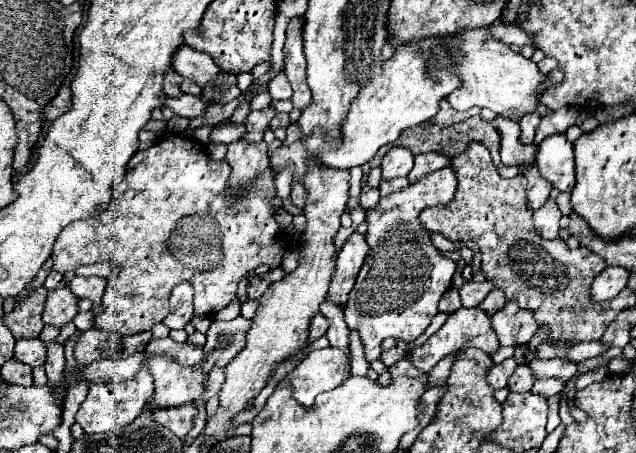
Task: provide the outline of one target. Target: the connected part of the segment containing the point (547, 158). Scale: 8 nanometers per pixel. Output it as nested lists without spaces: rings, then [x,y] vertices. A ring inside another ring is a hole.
[[[552,134],[538,146],[536,166],[554,188],[560,192],[572,192],[576,184],[574,144],[566,140],[566,134]]]

